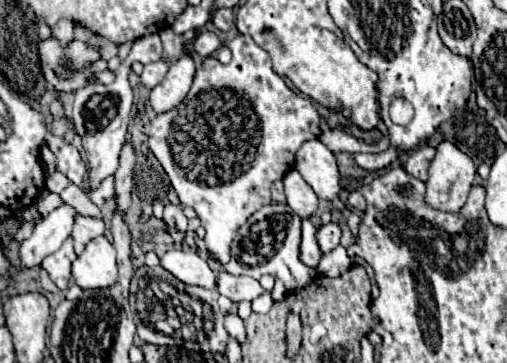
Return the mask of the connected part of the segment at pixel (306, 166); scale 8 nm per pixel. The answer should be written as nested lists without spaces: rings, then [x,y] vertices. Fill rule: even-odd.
[[[306,141],[296,153],[296,169],[320,199],[340,197],[340,171],[334,153],[320,141]]]

